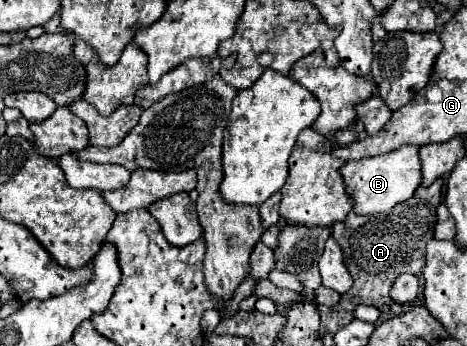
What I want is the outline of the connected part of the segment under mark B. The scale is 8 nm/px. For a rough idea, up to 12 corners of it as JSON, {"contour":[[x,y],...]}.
{"contour":[[420,147],[340,167],[354,213],[390,211],[422,181]]}

